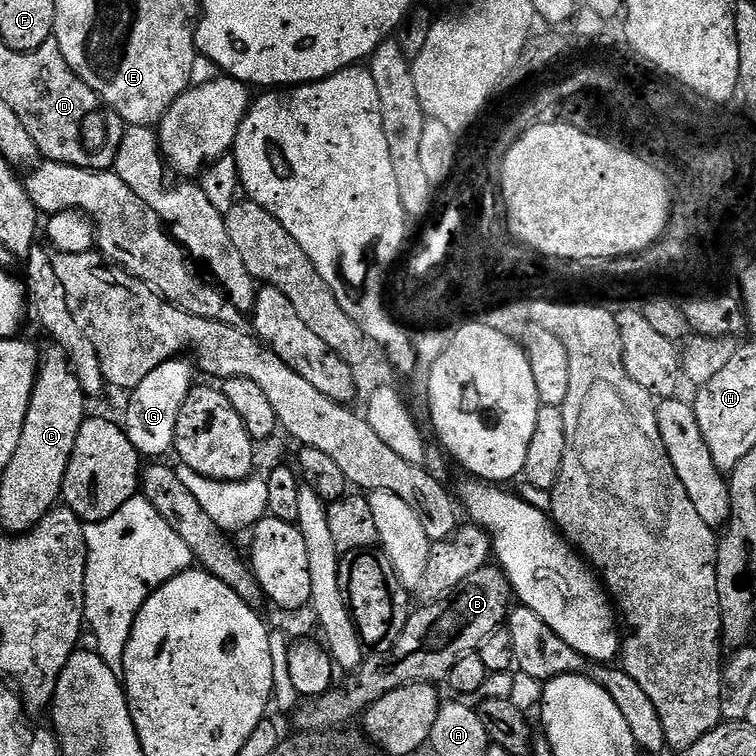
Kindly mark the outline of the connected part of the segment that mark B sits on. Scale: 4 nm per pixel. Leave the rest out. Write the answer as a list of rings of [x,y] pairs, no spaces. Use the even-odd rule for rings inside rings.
[[[485,566],[474,570],[458,586],[449,592],[447,596],[435,601],[425,603],[424,608],[420,608],[409,615],[406,626],[398,638],[398,642],[392,648],[391,652],[373,652],[365,655],[363,662],[355,672],[347,677],[348,689],[345,690],[344,696],[339,696],[336,690],[329,690],[320,696],[309,699],[301,703],[294,712],[296,718],[295,731],[300,734],[315,734],[317,732],[331,732],[333,728],[343,728],[353,723],[352,719],[359,717],[368,711],[372,701],[380,700],[390,690],[398,690],[407,684],[430,684],[435,685],[436,680],[440,682],[447,681],[450,670],[464,656],[471,656],[479,653],[482,642],[494,634],[508,619],[510,605],[513,603],[514,593],[508,580],[504,577],[504,572],[499,566]]]

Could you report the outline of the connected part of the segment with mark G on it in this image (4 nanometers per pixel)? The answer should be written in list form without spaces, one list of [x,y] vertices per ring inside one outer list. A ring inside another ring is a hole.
[[[173,358],[152,370],[136,388],[131,389],[122,426],[130,442],[143,457],[162,458],[162,455],[173,449],[178,413],[194,386],[193,373],[195,371],[189,361],[187,363],[184,358]]]

